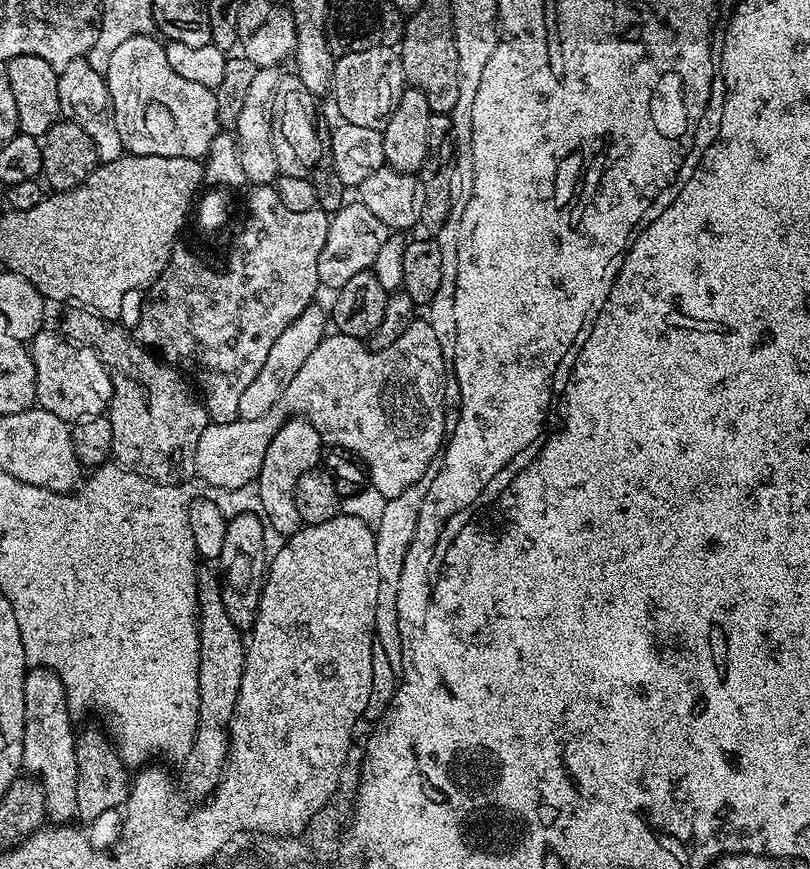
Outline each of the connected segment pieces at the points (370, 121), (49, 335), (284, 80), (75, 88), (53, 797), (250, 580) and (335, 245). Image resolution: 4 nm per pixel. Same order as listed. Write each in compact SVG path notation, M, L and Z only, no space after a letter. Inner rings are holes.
M387 44L370 50L358 50L336 57L334 78L330 96L336 99L339 119L345 124L370 126L370 130L382 130L390 122L390 114L398 106L406 87L399 51Z
M41 330L30 342L30 351L36 371L36 404L58 414L58 418L79 422L89 416L99 416L105 409L106 400L92 386L90 376L80 357L74 352L73 341L59 331Z
M295 74L281 75L272 111L274 158L278 158L276 171L281 176L309 178L320 160L320 132L316 129L316 100L314 93L306 90L306 86L302 86L302 82Z
M81 58L59 69L56 81L61 117L74 121L78 126L82 126L82 130L86 130L86 134L90 134L90 142L94 142L96 147L97 161L116 160L119 156L125 155L124 143L116 129L116 119L105 74L98 73L88 64L87 59Z
M29 667L24 674L24 729L22 730L22 768L27 775L35 778L44 791L44 810L52 822L68 822L76 816L78 798L78 762L76 761L77 733L72 732L73 713L68 707L66 690L58 678L45 668Z
M243 512L231 517L228 520L226 539L222 541L218 572L224 583L221 596L225 602L226 613L238 629L251 629L256 620L256 610L260 606L261 584L269 563L270 553L266 550L265 521L255 512Z
M359 202L348 204L335 213L331 213L328 221L326 242L322 246L322 254L318 254L318 278L325 289L335 290L346 286L354 274L362 274L371 269L374 258L378 258L378 250L382 250L382 242L386 242L390 230L378 222L378 214L370 214L366 206Z

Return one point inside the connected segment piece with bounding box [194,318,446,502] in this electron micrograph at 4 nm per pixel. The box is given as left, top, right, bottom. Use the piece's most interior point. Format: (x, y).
(387, 406)

